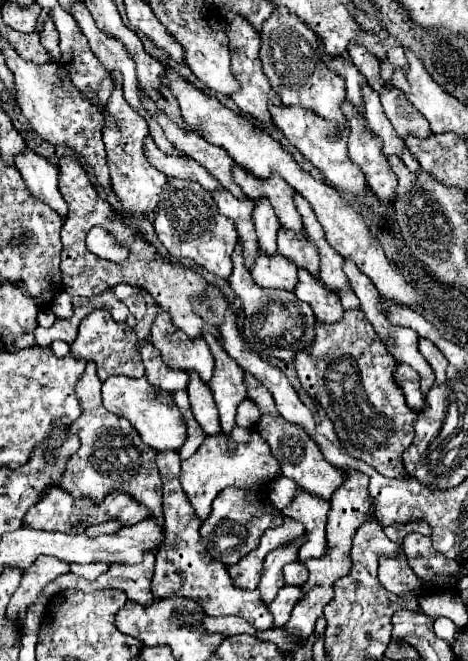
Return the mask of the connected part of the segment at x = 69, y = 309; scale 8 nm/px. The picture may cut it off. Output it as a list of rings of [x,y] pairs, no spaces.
[[[59,292],[53,300],[53,306],[51,306],[53,314],[57,318],[69,318],[73,316],[73,304],[71,304],[71,296],[67,292]]]

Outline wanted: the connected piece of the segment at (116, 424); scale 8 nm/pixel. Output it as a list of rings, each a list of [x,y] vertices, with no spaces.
[[[87,364],[81,384],[77,384],[77,396],[81,396],[83,414],[67,430],[79,438],[81,448],[69,456],[57,486],[73,498],[89,498],[95,504],[101,504],[111,492],[121,490],[143,504],[149,510],[147,518],[153,518],[163,528],[163,482],[155,464],[157,452],[141,440],[129,420],[105,410],[101,402],[101,380],[97,378],[93,364]]]

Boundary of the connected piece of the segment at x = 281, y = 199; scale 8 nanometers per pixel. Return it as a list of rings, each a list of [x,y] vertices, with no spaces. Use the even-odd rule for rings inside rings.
[[[239,166],[235,168],[233,174],[235,174],[237,184],[241,186],[241,190],[247,196],[253,196],[255,200],[267,198],[271,202],[271,206],[275,208],[275,214],[285,230],[291,230],[295,234],[303,232],[303,222],[301,222],[301,216],[293,202],[295,192],[293,192],[293,188],[287,188],[289,184],[285,184],[285,180],[261,180],[255,176],[245,176],[245,170]]]

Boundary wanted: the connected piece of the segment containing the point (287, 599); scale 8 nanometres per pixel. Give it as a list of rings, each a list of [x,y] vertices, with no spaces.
[[[283,586],[279,590],[279,594],[275,596],[275,600],[269,604],[269,612],[273,614],[273,626],[281,628],[287,624],[293,604],[297,602],[297,592],[301,592],[301,588],[287,588]]]

